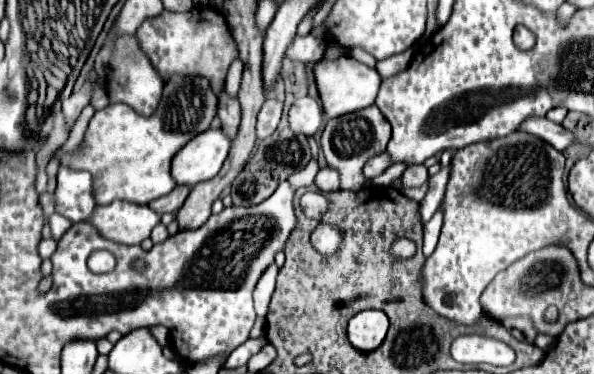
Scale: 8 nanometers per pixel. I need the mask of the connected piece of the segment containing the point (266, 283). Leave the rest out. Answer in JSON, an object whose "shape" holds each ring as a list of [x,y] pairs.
{"shape":[[[272,265],[270,269],[266,269],[266,273],[260,277],[256,291],[254,291],[254,305],[256,305],[256,313],[258,317],[266,317],[268,315],[268,306],[270,305],[270,297],[274,293],[274,285],[276,285],[276,275],[278,275],[278,267]]]}

